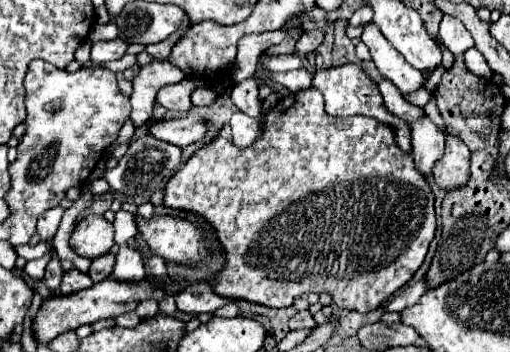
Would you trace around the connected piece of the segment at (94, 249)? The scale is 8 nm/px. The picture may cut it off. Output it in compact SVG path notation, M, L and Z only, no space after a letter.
M87 215L75 223L69 245L83 257L101 257L113 247L113 225L105 217Z

